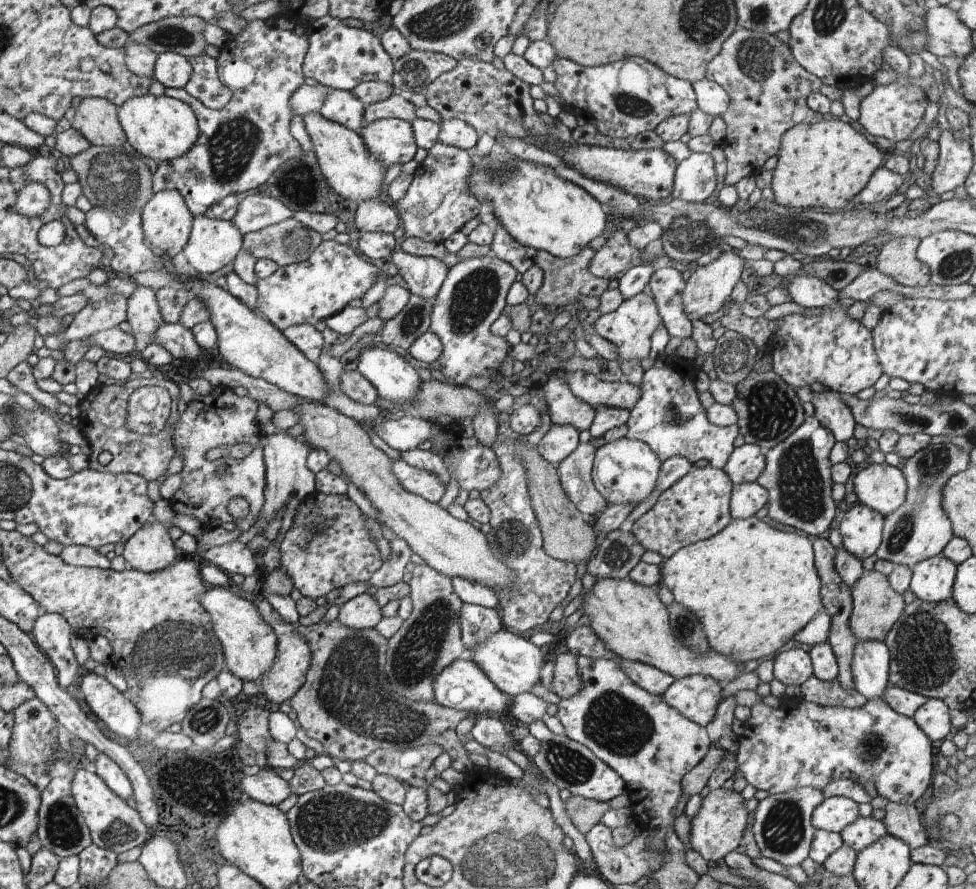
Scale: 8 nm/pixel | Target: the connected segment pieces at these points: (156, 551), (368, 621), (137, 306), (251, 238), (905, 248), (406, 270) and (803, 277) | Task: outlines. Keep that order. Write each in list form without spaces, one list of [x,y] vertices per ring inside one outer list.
[[[156,518],[141,526],[124,545],[123,556],[128,568],[151,573],[173,563],[181,552],[174,547],[169,529]]]
[[[362,593],[341,604],[337,619],[353,629],[374,628],[383,618],[381,607],[374,596]]]
[[[139,286],[127,300],[126,321],[136,338],[138,350],[155,342],[156,332],[165,323],[155,290]]]
[[[292,216],[285,221],[267,226],[262,230],[247,233],[243,237],[243,248],[249,250],[256,259],[271,258],[281,267],[305,261],[321,242],[322,235],[318,231],[304,226]]]
[[[912,234],[881,244],[876,258],[877,269],[900,284],[909,287],[926,286],[931,281],[931,270],[917,257],[920,241],[920,237]]]
[[[400,248],[391,254],[389,261],[392,261],[399,270],[401,282],[411,294],[421,296],[430,302],[436,300],[450,272],[442,259],[419,257]]]
[[[804,272],[790,278],[788,292],[796,304],[812,308],[828,307],[839,298],[839,291],[827,282]]]

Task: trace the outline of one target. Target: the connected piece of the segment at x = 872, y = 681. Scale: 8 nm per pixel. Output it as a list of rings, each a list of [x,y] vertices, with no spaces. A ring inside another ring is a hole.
[[[858,641],[853,650],[851,673],[855,689],[866,699],[882,699],[889,684],[891,655],[885,641]]]

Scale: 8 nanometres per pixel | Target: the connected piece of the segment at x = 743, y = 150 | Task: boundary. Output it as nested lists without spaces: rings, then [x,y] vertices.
[[[736,28],[724,41],[720,52],[708,63],[706,79],[717,82],[731,98],[728,110],[721,116],[727,126],[727,133],[719,145],[725,152],[727,173],[726,185],[734,186],[746,176],[758,175],[768,158],[779,153],[783,134],[800,123],[814,124],[820,122],[822,113],[813,111],[807,103],[810,93],[818,93],[823,82],[800,66],[793,57],[788,44],[780,41],[776,35],[758,33],[745,28]]]

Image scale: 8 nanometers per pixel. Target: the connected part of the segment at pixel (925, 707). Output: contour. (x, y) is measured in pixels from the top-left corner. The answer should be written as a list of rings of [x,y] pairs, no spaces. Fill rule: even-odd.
[[[927,699],[914,713],[916,724],[931,741],[942,740],[950,734],[950,712],[948,705],[940,699]]]

